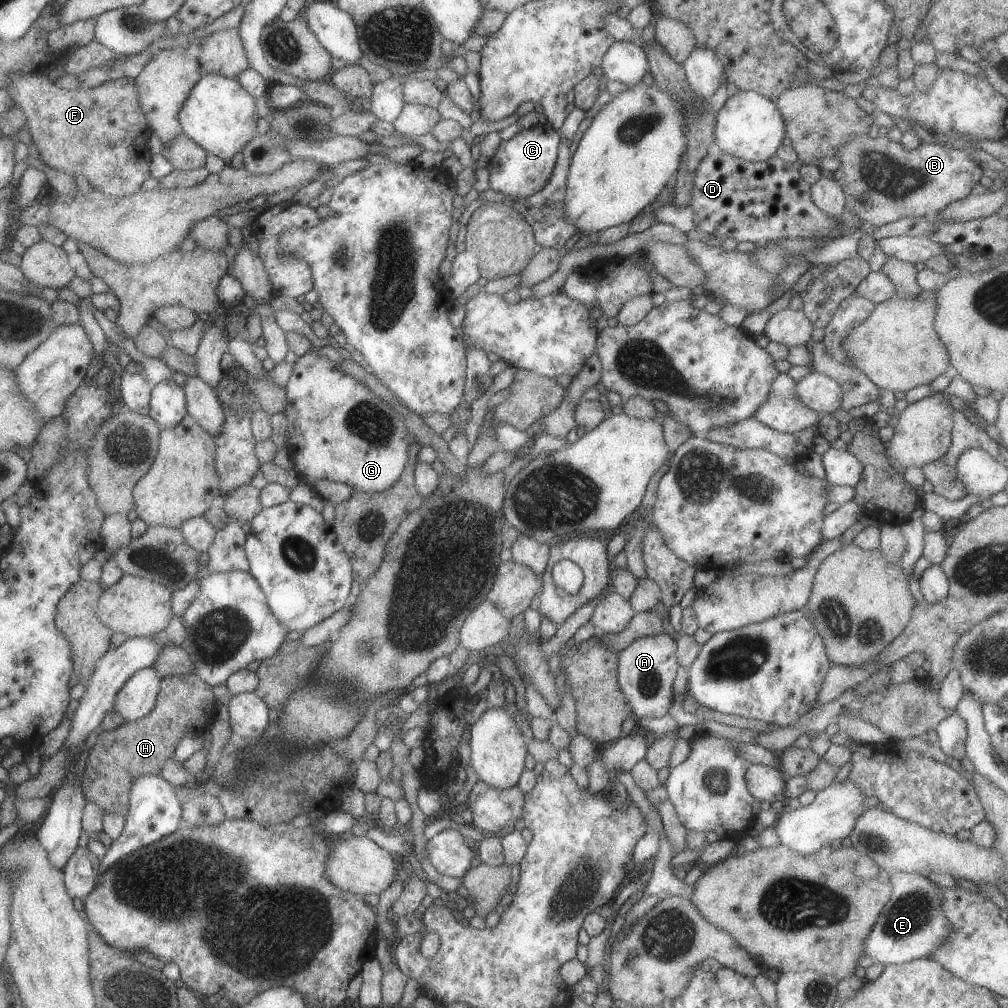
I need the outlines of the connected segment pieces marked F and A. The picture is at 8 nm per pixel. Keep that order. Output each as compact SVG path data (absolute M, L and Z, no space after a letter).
M11 73L8 75L10 82L8 86L5 87L7 92L10 92L15 106L19 107L26 118L25 127L30 133L30 137L34 142L36 149L38 150L38 160L47 164L49 168L65 172L69 174L72 178L76 176L84 176L88 182L91 184L92 188L97 189L99 192L107 195L108 197L122 197L131 196L133 193L139 191L139 187L145 180L150 178L149 174L149 162L151 154L147 148L146 142L148 141L148 136L151 134L145 124L145 117L143 111L141 110L139 101L137 100L136 88L134 86L133 77L121 77L120 79L113 79L110 81L105 81L96 87L89 88L77 88L77 89L63 89L55 86L46 76L37 73Z
M664 632L638 638L618 652L616 677L634 718L659 718L667 712L676 697L672 693L671 683L677 667L676 642Z

